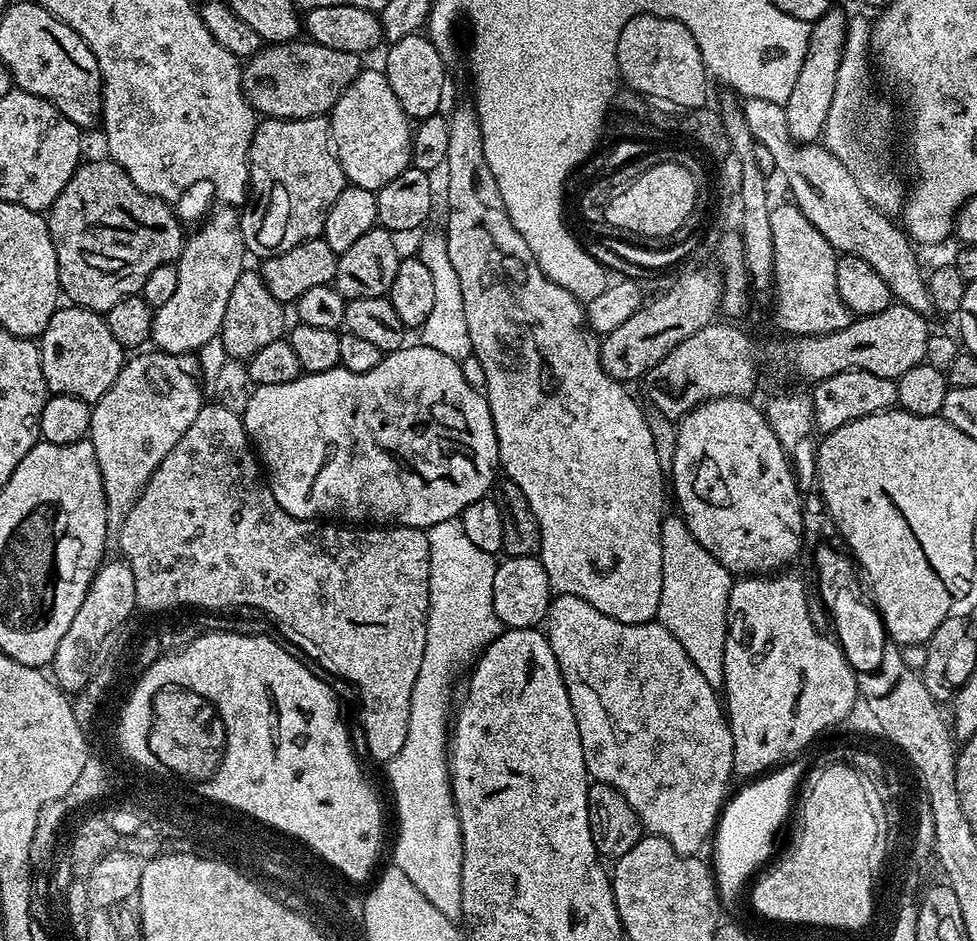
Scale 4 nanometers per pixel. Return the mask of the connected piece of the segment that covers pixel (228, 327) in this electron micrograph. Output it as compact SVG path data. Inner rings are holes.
M244 271L238 280L234 282L234 290L230 290L230 302L226 302L226 318L222 318L222 326L220 327L219 338L228 357L233 361L247 362L255 356L258 350L262 350L262 346L270 346L270 342L281 339L286 332L284 312L286 312L285 305L276 300L274 294L270 294L263 275L259 271Z

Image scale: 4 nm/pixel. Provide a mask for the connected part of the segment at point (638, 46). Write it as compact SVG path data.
M635 16L630 18L630 22L626 22L626 26L622 26L622 34L618 34L616 43L616 71L627 87L653 101L665 100L668 104L677 104L680 108L688 108L687 110L700 110L707 105L704 103L708 100L710 77L702 62L698 42L694 42L694 34L690 34L690 30L686 30L682 22L667 16Z

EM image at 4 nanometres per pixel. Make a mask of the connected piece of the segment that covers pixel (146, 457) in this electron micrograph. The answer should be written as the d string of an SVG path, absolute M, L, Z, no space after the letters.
M151 351L129 355L118 378L114 378L114 386L110 386L110 390L91 405L88 436L102 474L106 522L112 534L119 533L126 514L162 458L166 458L166 454L174 450L178 438L190 430L194 418L198 418L206 403L206 397L200 393L202 377L200 362L195 355Z

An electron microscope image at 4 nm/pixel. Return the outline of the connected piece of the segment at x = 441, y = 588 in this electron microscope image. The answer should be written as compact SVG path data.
M457 518L438 522L434 526L426 529L428 541L430 542L430 578L428 579L428 629L426 630L426 650L422 654L422 670L418 670L418 682L414 682L414 694L410 694L410 722L406 726L406 742L402 742L402 750L394 754L394 758L387 761L388 784L392 787L392 796L396 799L396 849L393 850L392 856L394 866L422 890L426 902L430 906L435 906L437 910L442 910L446 918L459 921L461 919L460 911L462 910L462 830L460 829L460 819L456 813L456 803L452 797L452 777L448 775L448 754L450 751L450 704L448 708L448 679L452 676L455 668L471 665L479 657L480 653L500 635L502 625L500 620L495 616L494 606L492 605L492 591L494 590L494 574L497 567L497 557L486 550L478 550L474 542L470 542L470 537L466 530L462 530L462 522Z

